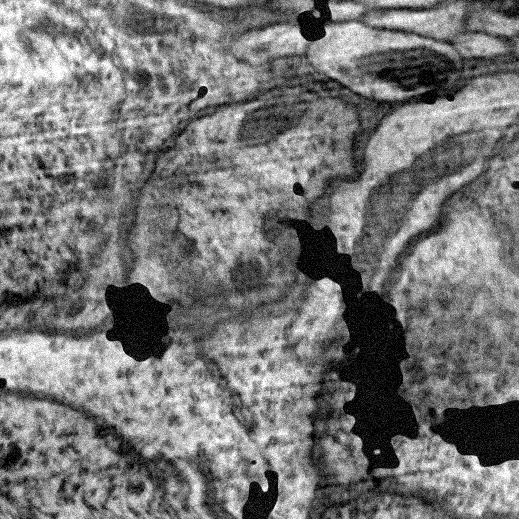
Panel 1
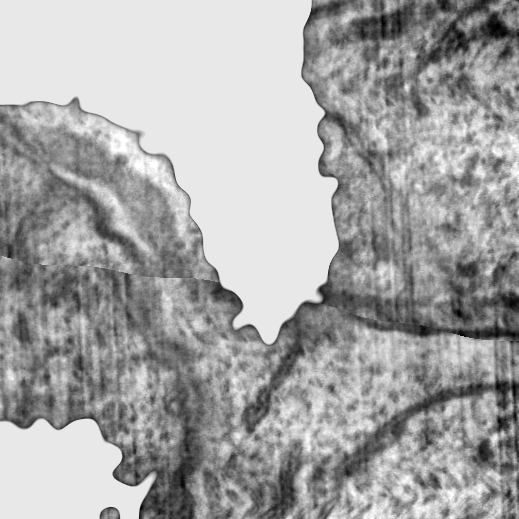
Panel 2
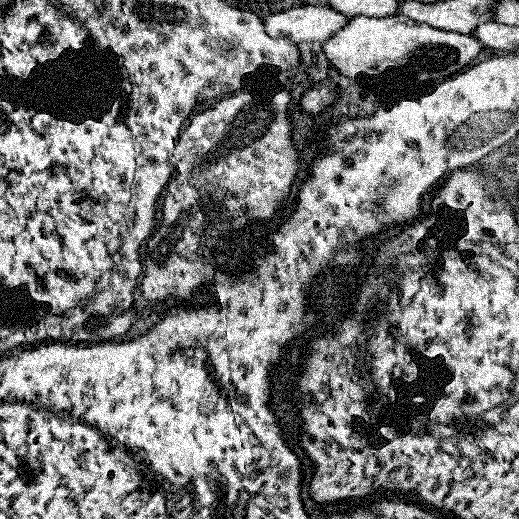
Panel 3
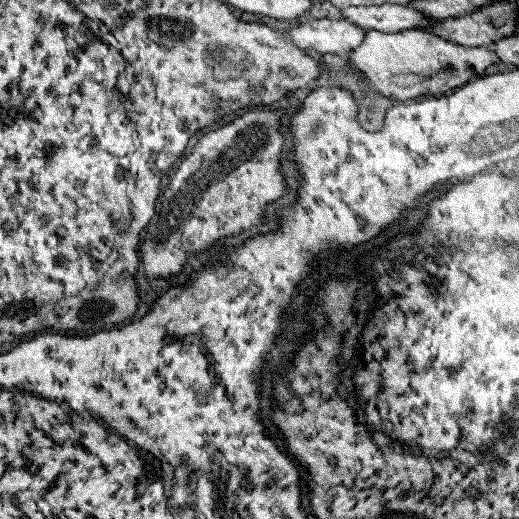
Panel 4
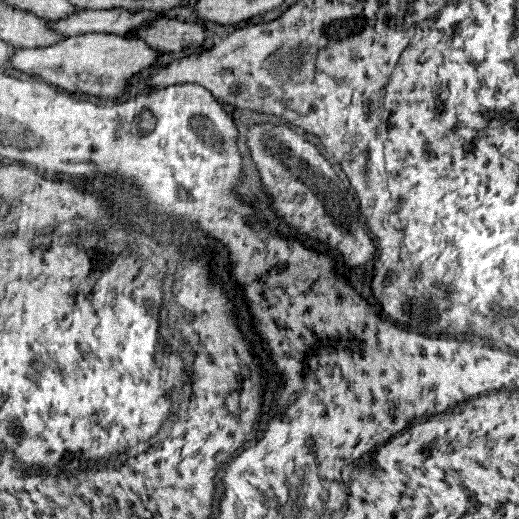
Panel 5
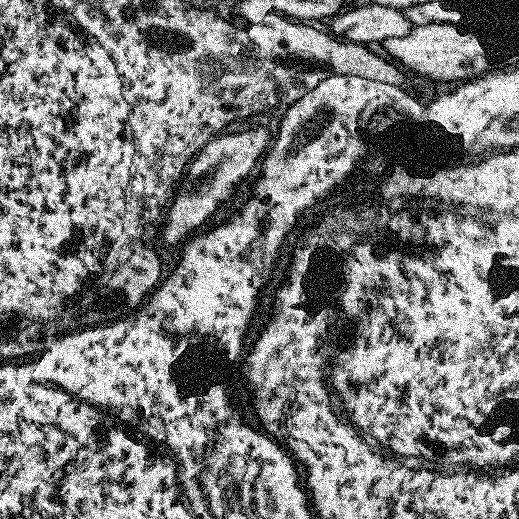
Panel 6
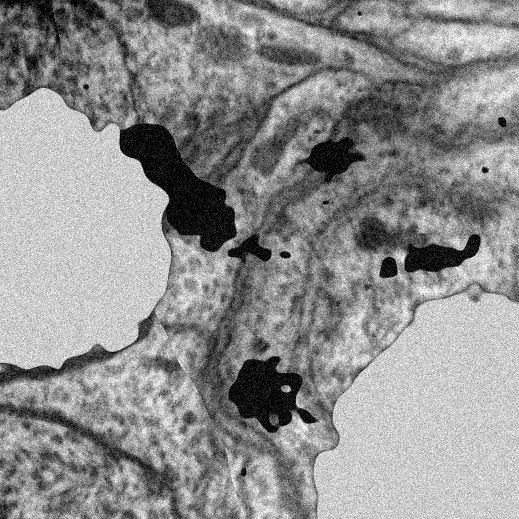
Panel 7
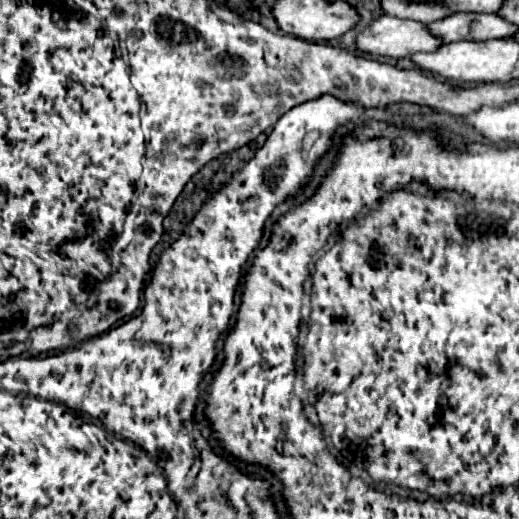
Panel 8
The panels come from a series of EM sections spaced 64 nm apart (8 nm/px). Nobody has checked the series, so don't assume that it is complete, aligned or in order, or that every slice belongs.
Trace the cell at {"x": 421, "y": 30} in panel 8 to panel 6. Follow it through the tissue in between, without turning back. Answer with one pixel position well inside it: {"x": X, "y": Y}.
{"x": 374, "y": 24}

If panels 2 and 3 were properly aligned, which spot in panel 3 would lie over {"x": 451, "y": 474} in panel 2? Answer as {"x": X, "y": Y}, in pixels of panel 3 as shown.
{"x": 52, "y": 489}

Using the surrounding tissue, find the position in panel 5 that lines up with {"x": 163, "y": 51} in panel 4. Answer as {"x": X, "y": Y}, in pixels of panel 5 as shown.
{"x": 355, "y": 51}

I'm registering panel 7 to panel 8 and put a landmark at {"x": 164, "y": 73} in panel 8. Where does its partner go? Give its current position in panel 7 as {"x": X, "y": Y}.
{"x": 158, "y": 54}

